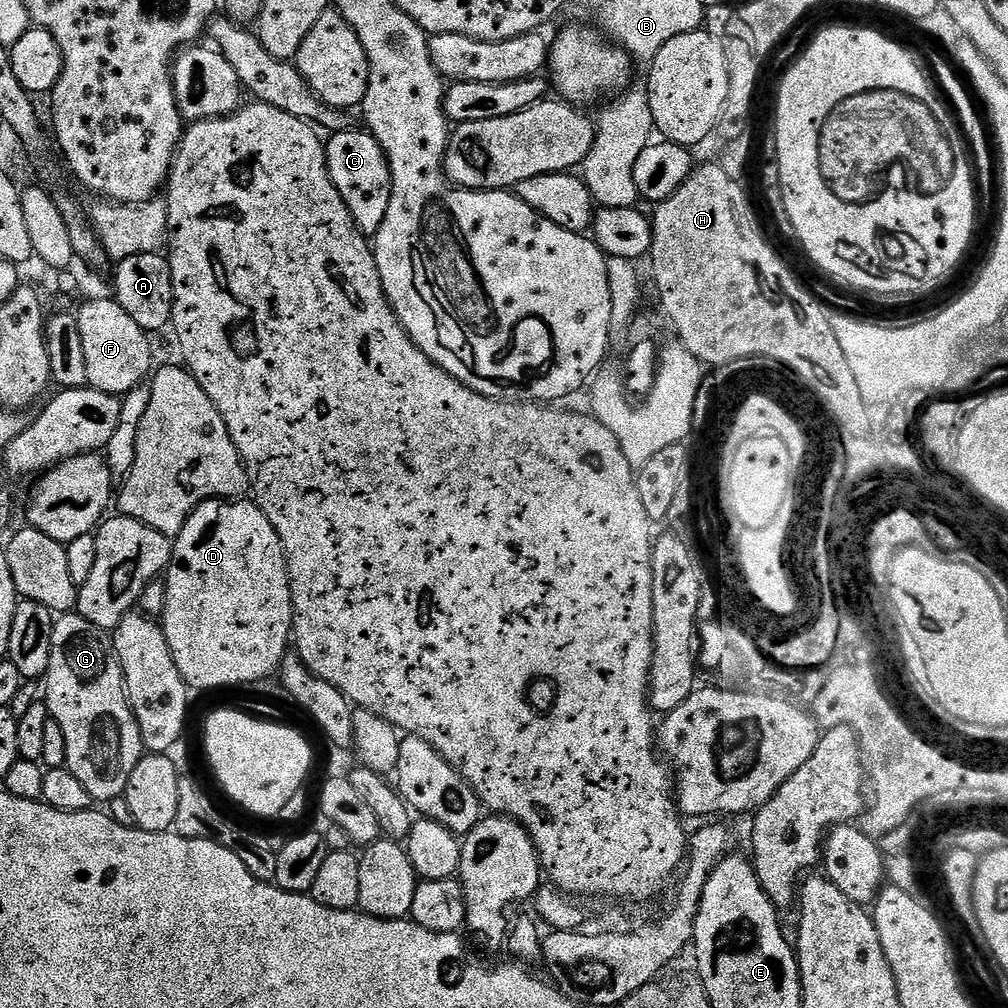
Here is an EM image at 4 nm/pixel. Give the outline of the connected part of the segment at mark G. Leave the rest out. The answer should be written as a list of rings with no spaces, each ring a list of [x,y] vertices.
[[[79,611],[66,612],[57,615],[54,619],[54,638],[50,646],[50,666],[48,672],[42,677],[42,700],[48,706],[49,717],[56,720],[58,726],[62,726],[62,734],[66,737],[66,758],[68,759],[66,767],[74,774],[74,778],[78,778],[78,782],[82,782],[82,786],[86,786],[86,790],[90,790],[93,801],[105,800],[105,802],[111,802],[121,799],[126,786],[130,782],[130,774],[134,774],[134,766],[138,766],[140,757],[145,755],[144,743],[140,737],[138,722],[134,718],[132,708],[128,705],[128,695],[124,693],[124,675],[112,645],[112,637],[105,629],[94,626],[94,622],[90,622],[85,616],[80,615]]]

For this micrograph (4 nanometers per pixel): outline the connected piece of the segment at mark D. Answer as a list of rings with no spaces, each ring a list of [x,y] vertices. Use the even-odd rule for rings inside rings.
[[[233,498],[230,500],[207,500],[199,504],[188,515],[182,530],[172,540],[172,557],[168,563],[164,585],[166,586],[166,606],[162,617],[162,627],[166,634],[166,642],[170,646],[170,654],[174,658],[174,666],[178,666],[178,674],[182,674],[189,689],[236,688],[239,684],[253,686],[260,680],[269,679],[279,669],[285,656],[290,652],[290,645],[293,643],[294,637],[292,634],[292,591],[288,577],[288,563],[286,562],[286,554],[282,550],[282,542],[278,538],[278,530],[274,530],[270,518],[266,518],[259,503],[248,498]]]

